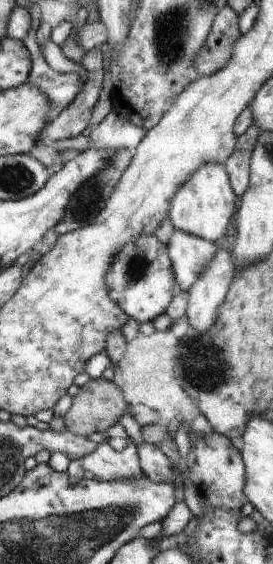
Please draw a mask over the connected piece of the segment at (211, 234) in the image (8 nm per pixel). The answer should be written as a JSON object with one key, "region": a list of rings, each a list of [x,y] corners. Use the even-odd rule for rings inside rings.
{"region":[[[205,163],[173,195],[168,217],[174,229],[216,243],[227,233],[229,221],[235,213],[235,195],[235,189],[229,185],[228,171],[224,165]]]}

